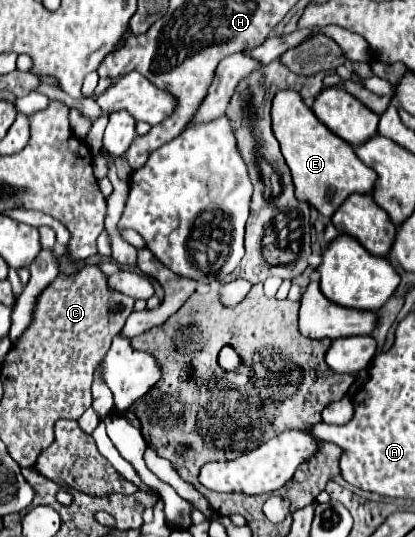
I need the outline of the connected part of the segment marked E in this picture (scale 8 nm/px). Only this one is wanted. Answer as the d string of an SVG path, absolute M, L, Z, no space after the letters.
M292 89L276 93L272 101L272 129L292 171L296 197L314 205L326 219L336 213L336 209L348 199L348 195L370 193L374 189L376 171L364 167L364 163L354 153L354 147L334 135L304 103L300 93Z

